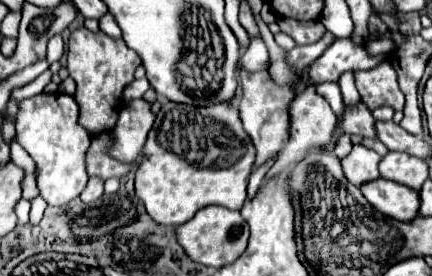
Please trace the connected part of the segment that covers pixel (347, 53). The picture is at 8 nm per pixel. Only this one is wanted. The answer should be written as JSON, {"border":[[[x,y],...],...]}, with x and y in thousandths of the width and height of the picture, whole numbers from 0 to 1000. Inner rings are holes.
{"border":[[[773,145],[759,181],[731,210],[713,246],[718,304],[745,297],[782,297],[796,261],[824,254],[861,254],[898,203],[856,203],[843,167],[824,167],[815,145]]]}

